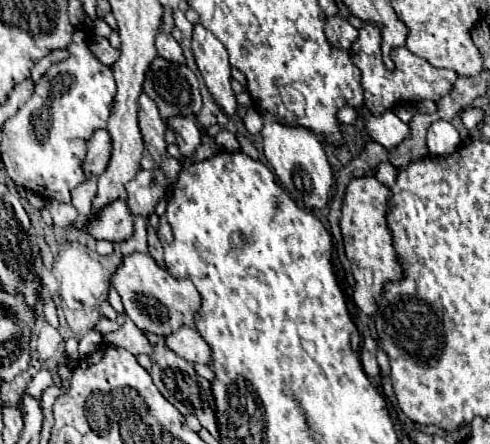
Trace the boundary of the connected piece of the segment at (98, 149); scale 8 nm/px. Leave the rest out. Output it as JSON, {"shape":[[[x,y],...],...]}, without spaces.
{"shape":[[[97,130],[91,140],[89,140],[89,148],[87,148],[87,158],[83,162],[83,170],[85,174],[91,176],[99,176],[111,158],[111,136],[107,130]]]}

